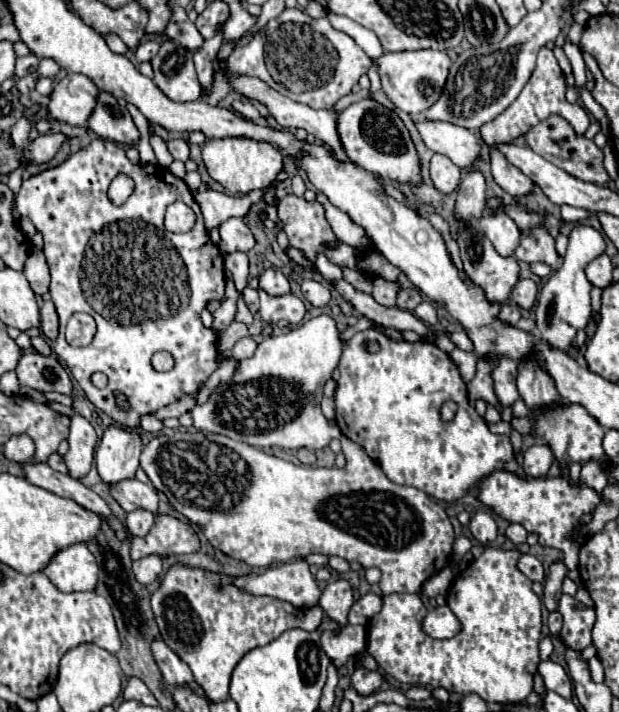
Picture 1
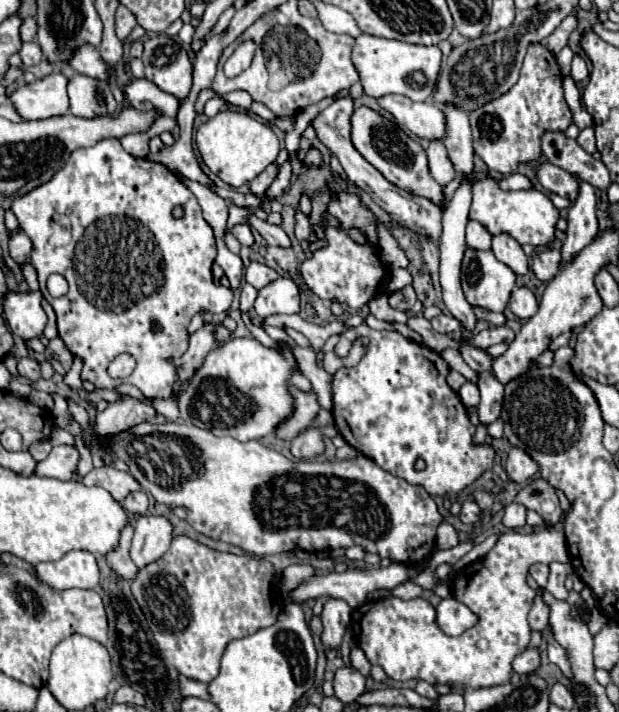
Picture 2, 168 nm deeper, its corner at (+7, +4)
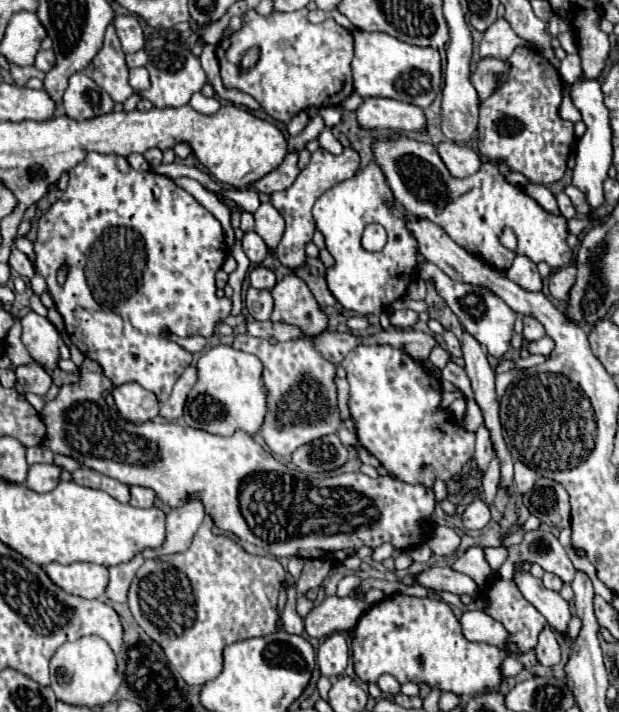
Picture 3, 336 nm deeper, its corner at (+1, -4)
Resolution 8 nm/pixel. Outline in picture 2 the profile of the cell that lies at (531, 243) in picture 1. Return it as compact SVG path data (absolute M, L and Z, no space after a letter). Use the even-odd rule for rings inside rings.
M552 247L538 249L538 253L534 255L534 261L532 261L532 271L544 283L554 279L556 273L560 271L560 251L552 249Z

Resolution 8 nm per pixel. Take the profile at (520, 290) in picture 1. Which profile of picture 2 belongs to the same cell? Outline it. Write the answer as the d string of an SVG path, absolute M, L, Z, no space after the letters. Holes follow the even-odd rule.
M516 287L510 297L510 311L522 321L530 319L538 311L538 301L534 293L528 287Z

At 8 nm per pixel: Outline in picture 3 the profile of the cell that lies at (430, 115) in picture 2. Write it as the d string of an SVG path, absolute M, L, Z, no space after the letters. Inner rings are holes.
M370 97L356 111L358 123L364 129L398 129L398 131L426 131L426 115L418 105L396 101L396 99L382 99Z

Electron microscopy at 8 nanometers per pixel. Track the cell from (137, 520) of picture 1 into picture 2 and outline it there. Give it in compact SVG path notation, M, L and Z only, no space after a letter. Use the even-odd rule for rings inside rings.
M134 491L134 493L130 493L130 495L122 501L122 505L124 505L132 515L144 515L146 509L148 509L148 497L146 497L144 491Z

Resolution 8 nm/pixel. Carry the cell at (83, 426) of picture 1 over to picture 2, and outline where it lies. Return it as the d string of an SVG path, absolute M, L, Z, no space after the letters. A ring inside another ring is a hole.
M58 445L52 447L50 455L44 461L36 463L34 475L38 477L54 477L62 481L80 481L76 467L80 461L80 453L76 447L70 445Z

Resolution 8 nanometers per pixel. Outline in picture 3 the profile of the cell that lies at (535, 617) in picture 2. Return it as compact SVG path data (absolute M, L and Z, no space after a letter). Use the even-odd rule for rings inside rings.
M546 625L538 635L536 657L546 667L552 667L552 665L556 665L560 661L560 645L558 645L556 633L554 633L554 629L550 625Z

